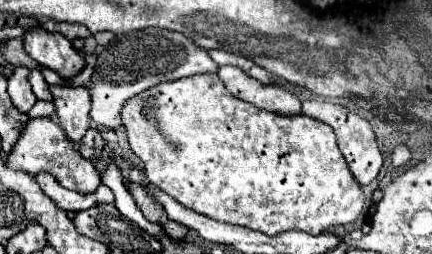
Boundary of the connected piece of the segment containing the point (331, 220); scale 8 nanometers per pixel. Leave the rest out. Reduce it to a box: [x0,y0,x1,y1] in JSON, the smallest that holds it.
[121,73,365,235]

